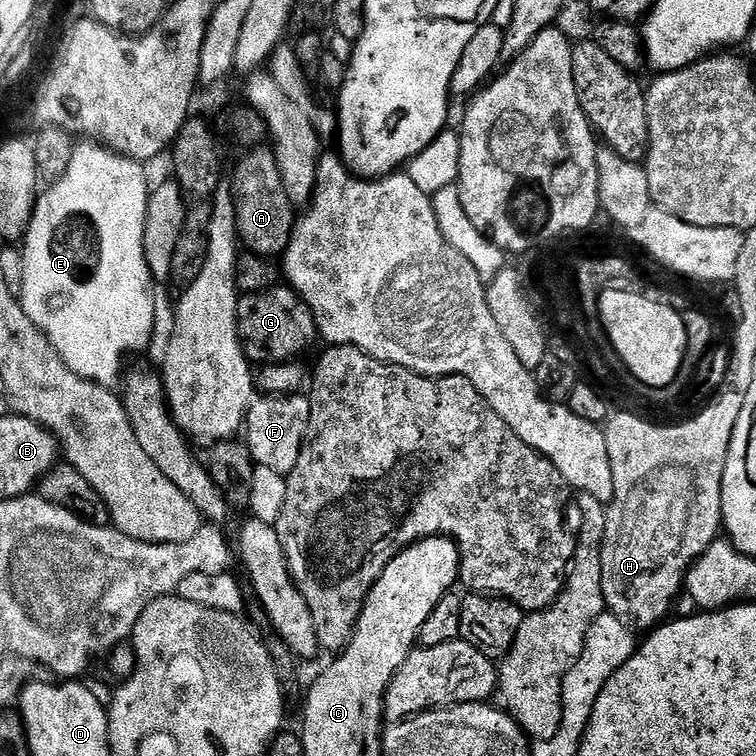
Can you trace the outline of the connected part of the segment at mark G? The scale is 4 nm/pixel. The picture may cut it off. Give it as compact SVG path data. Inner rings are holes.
M290 286L241 295L236 302L236 329L245 356L256 366L299 361L300 355L318 340L316 319L310 306Z

